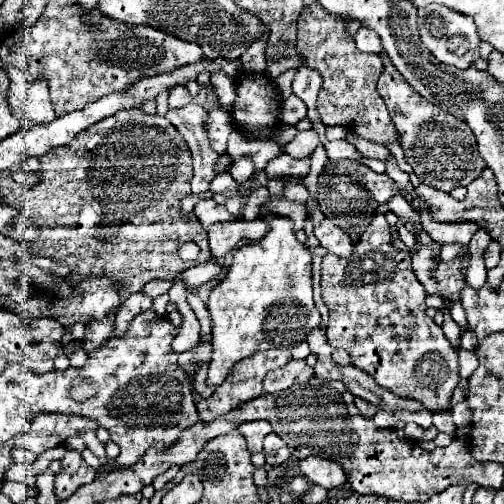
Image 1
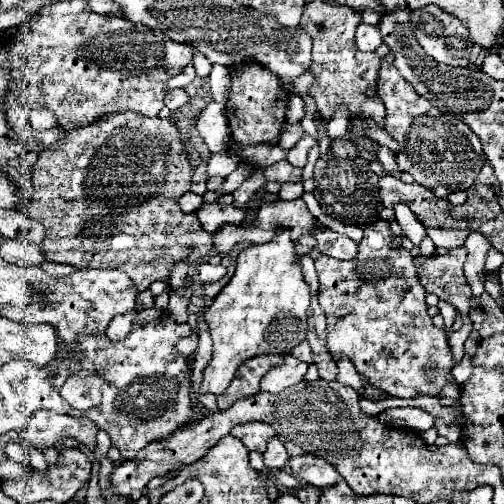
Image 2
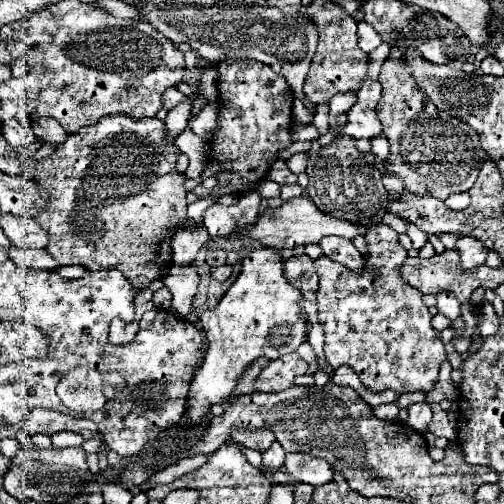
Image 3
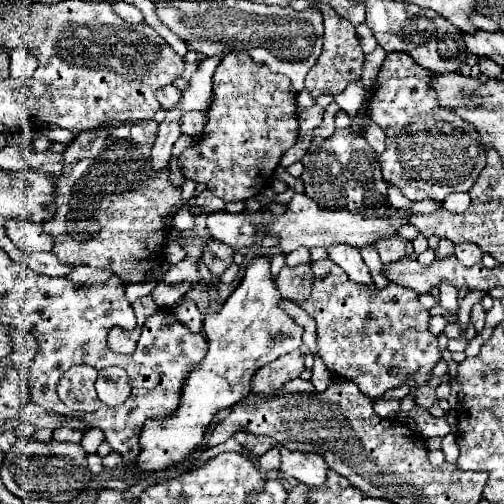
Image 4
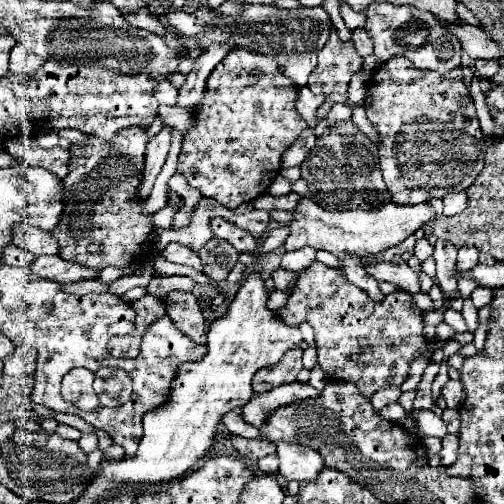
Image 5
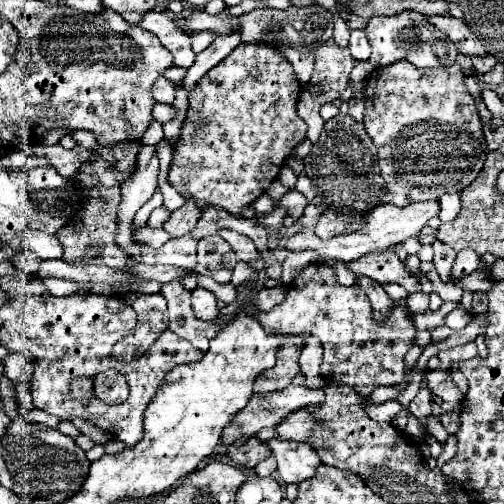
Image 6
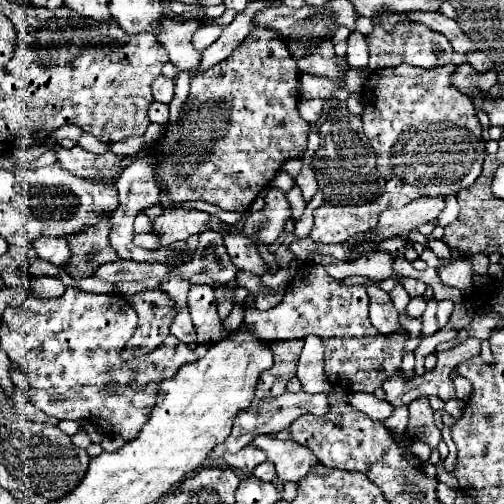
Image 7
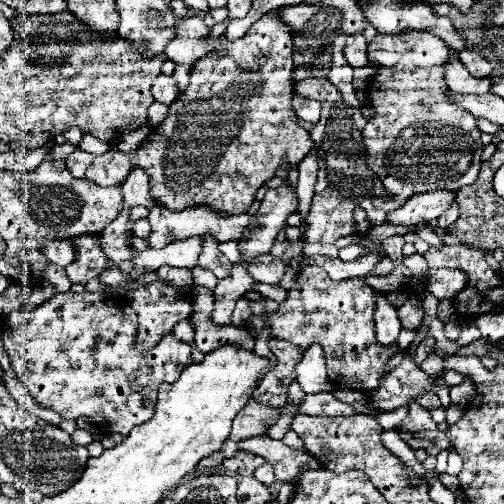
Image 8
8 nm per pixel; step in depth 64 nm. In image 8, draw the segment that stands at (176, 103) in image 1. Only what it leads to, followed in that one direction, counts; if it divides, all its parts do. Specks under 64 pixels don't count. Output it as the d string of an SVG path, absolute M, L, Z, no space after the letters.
M160 74L154 84L152 84L152 94L156 102L164 102L164 104L172 104L178 96L178 84L172 76L164 76Z

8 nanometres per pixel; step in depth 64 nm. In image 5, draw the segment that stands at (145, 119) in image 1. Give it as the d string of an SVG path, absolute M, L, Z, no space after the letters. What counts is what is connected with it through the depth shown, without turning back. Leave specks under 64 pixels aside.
M130 128L124 132L118 132L112 140L100 140L96 136L90 136L86 144L74 146L72 162L70 162L70 174L62 180L64 182L64 194L66 194L66 210L60 218L58 228L52 232L60 244L60 256L66 262L92 266L92 268L106 268L116 266L124 268L134 262L142 262L152 252L152 214L142 214L144 202L136 202L136 188L140 186L142 168L144 168L144 148L148 144L146 130L142 128Z

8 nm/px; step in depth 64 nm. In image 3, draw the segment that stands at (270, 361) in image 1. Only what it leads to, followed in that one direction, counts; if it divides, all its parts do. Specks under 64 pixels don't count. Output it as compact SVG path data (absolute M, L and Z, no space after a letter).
M260 358L256 364L252 364L252 366L244 372L244 376L238 380L238 386L236 386L236 396L254 392L254 382L256 382L256 376L260 374L260 370L262 370L266 364L268 364L268 360L266 360L266 358Z

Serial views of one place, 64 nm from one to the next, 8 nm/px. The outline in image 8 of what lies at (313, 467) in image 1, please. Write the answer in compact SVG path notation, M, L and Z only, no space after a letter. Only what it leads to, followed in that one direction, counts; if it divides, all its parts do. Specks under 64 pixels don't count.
M260 434L260 436L252 436L248 440L242 440L242 444L238 444L238 450L262 456L274 468L276 480L280 480L280 482L294 480L300 472L300 466L312 458L310 454L302 454L298 450L288 448L280 440L272 440L268 434Z

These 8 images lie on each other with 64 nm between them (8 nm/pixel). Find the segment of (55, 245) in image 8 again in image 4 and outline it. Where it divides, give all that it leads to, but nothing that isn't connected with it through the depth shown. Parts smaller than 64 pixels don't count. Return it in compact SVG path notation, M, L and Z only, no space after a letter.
M6 220L6 234L22 252L50 252L54 246L54 238L34 222Z

